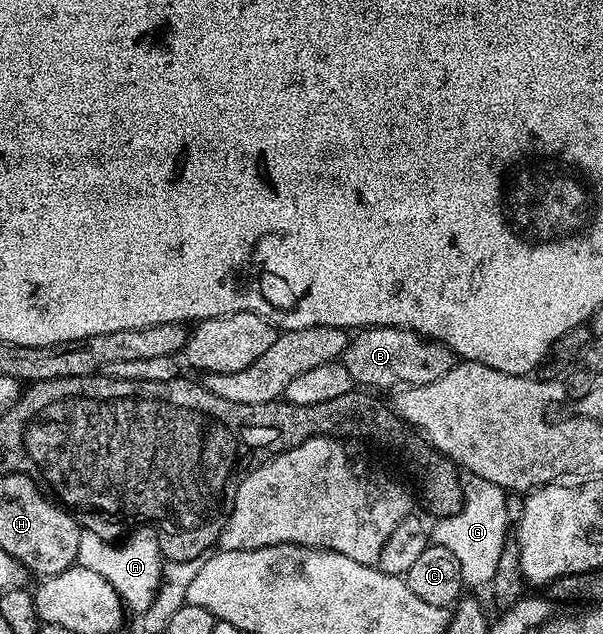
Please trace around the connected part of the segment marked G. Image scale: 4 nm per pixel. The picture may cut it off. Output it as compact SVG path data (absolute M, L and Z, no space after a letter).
M467 473L462 480L462 507L447 518L439 518L432 526L433 545L448 548L460 563L460 576L467 587L490 584L496 576L497 564L504 552L508 523L508 494L496 484Z

